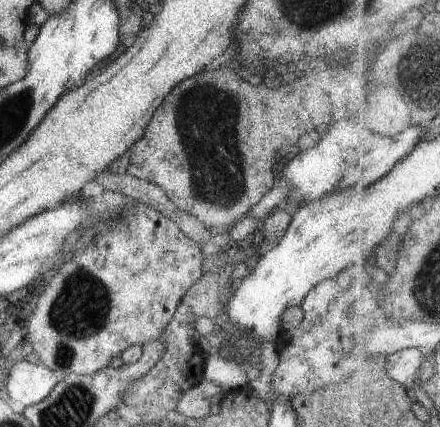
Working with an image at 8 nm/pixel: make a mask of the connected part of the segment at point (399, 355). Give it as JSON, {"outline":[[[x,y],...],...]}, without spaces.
{"outline":[[[407,348],[388,356],[386,368],[388,374],[406,390],[413,389],[414,377],[421,371],[423,359],[420,349]]]}

